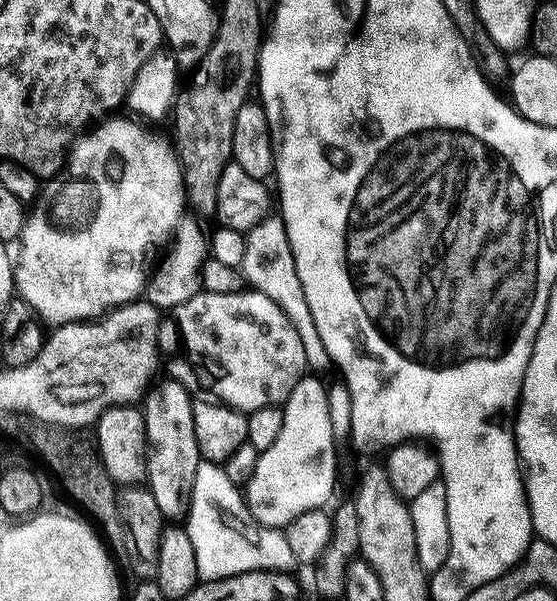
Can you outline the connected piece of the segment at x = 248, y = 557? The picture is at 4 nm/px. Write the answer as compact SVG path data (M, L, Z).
M229 508L225 512L223 520L219 520L219 514L217 514L217 520L185 520L185 524L188 529L191 529L195 533L196 541L193 544L193 553L197 555L197 572L199 573L200 579L202 579L204 582L208 582L209 580L221 580L225 576L237 576L241 572L249 572L250 570L273 570L276 572L291 572L296 569L297 563L295 557L293 556L293 548L289 548L289 540L287 539L286 533L284 533L282 529L276 528L274 526L265 526L265 534L263 534L263 546L249 546L249 542L245 542L241 536L235 536L235 534L229 530Z

